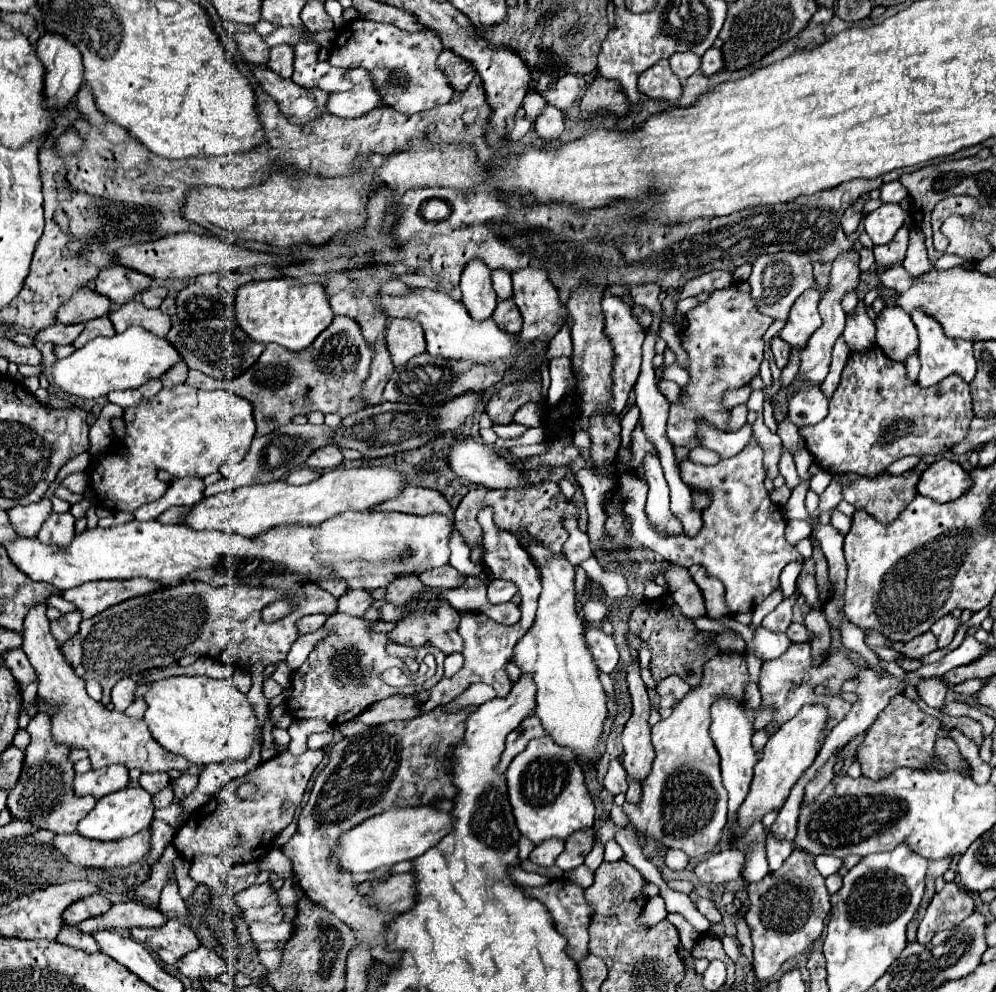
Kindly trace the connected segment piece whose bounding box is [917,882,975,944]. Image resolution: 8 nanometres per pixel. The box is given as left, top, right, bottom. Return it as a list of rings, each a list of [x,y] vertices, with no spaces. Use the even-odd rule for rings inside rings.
[[[947,882],[941,892],[937,892],[919,924],[917,930],[917,942],[929,944],[931,938],[947,928],[953,928],[963,918],[973,914],[973,898],[969,892],[965,892],[959,884]]]

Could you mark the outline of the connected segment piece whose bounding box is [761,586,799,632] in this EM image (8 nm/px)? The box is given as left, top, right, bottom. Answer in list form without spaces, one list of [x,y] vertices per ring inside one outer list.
[[[796,586],[795,593],[789,598],[785,598],[771,614],[767,614],[761,622],[761,626],[767,630],[773,630],[773,632],[785,632],[787,626],[791,624],[791,608],[793,608],[798,595],[799,591]]]

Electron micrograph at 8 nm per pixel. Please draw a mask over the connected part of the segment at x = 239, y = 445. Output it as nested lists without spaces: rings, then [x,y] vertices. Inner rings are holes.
[[[179,384],[171,390],[163,388],[153,400],[143,400],[133,408],[125,410],[125,426],[127,426],[127,438],[123,440],[127,452],[123,458],[117,456],[115,450],[101,454],[91,460],[91,488],[97,494],[99,502],[117,512],[135,512],[147,502],[159,500],[169,482],[159,480],[155,474],[157,470],[169,470],[173,478],[191,478],[199,476],[205,478],[221,468],[225,462],[239,462],[247,454],[253,434],[255,434],[255,422],[253,422],[253,408],[247,400],[239,398],[237,394],[229,390],[199,390],[187,384]]]

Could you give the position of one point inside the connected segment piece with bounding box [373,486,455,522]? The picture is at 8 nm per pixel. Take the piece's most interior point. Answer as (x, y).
(421, 501)

